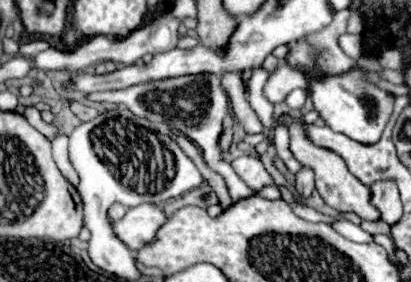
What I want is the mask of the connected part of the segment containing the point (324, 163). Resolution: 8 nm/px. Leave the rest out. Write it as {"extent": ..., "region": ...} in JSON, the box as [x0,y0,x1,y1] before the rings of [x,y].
{"extent":[276,117,380,221],"region":[[[282,117],[282,119],[276,119],[276,121],[284,121],[284,125],[288,127],[290,131],[290,149],[294,153],[294,157],[302,163],[302,165],[308,165],[314,169],[316,173],[316,189],[320,193],[320,197],[334,209],[338,211],[344,211],[344,213],[354,213],[358,215],[360,219],[366,219],[366,221],[380,221],[380,211],[370,203],[372,199],[372,191],[368,185],[364,185],[362,181],[358,181],[346,167],[344,159],[328,149],[322,149],[322,147],[316,147],[302,131],[304,123],[302,121],[296,121],[296,119],[290,119],[290,117]]]}

